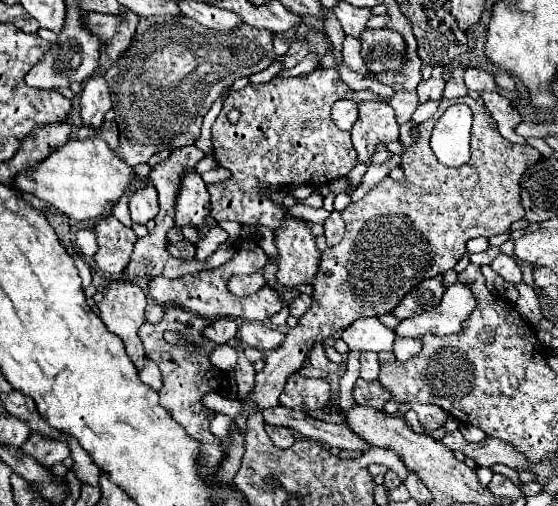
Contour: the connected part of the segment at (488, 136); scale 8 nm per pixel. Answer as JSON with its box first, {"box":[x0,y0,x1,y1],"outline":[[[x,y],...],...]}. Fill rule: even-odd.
{"box":[251,96,541,408],"outline":[[[471,96],[443,100],[439,110],[425,122],[419,124],[419,138],[415,144],[411,144],[405,154],[401,156],[401,170],[405,174],[405,182],[397,182],[391,176],[385,176],[369,194],[365,194],[361,200],[351,202],[345,210],[341,210],[341,218],[345,222],[345,236],[343,240],[323,252],[319,274],[313,278],[313,306],[307,310],[303,318],[299,318],[299,324],[295,328],[289,328],[287,338],[283,346],[269,352],[265,360],[265,368],[255,378],[255,388],[251,394],[251,402],[255,402],[257,408],[273,408],[279,404],[279,394],[283,392],[285,380],[301,368],[305,362],[311,346],[315,342],[327,342],[333,338],[331,334],[337,334],[351,326],[359,318],[367,316],[383,316],[391,314],[395,306],[403,300],[403,296],[417,286],[421,280],[439,276],[447,270],[451,270],[459,258],[465,254],[465,244],[471,238],[485,236],[491,238],[495,234],[507,232],[515,220],[521,220],[525,216],[521,206],[521,188],[519,180],[523,172],[533,166],[541,154],[529,146],[529,144],[511,144],[505,140],[497,128],[493,128],[493,118],[489,110],[473,100]],[[451,104],[467,104],[473,110],[473,130],[471,130],[471,160],[459,168],[447,168],[437,162],[435,152],[431,150],[429,138],[431,130],[437,124],[437,120],[443,116],[443,112]]]}

